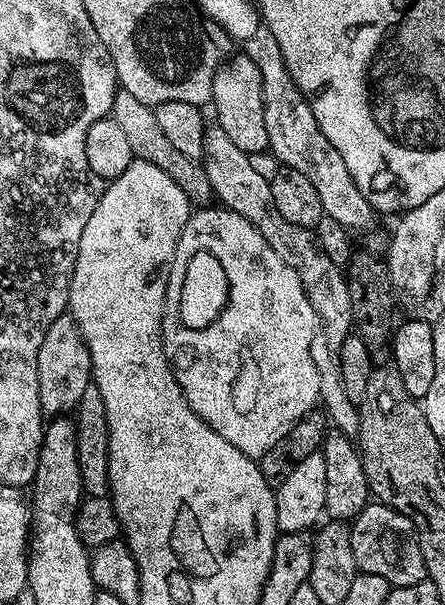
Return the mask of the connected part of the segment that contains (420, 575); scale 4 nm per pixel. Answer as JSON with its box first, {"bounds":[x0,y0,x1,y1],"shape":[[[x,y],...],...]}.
{"bounds":[349,502,426,588],"shape":[[[370,502],[349,524],[351,554],[355,554],[358,572],[379,574],[393,588],[415,586],[426,579],[423,550],[417,541],[417,531],[401,512],[380,502]]]}

